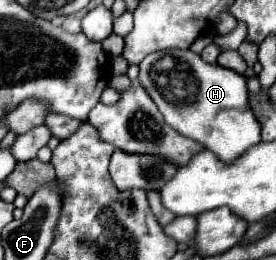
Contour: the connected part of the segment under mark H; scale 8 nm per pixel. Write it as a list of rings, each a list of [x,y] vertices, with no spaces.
[[[170,48],[148,54],[140,62],[138,80],[174,130],[204,144],[220,160],[232,162],[260,142],[260,124],[248,106],[248,88],[242,74],[208,64],[192,50]]]

